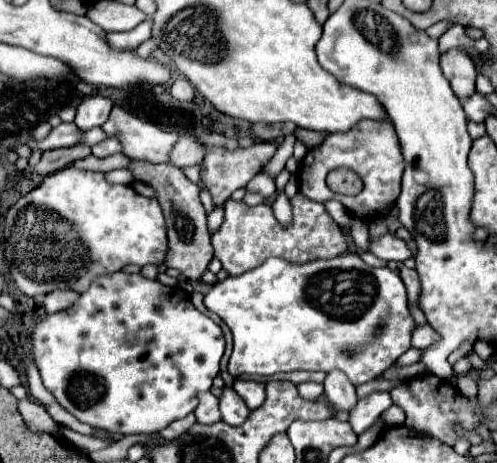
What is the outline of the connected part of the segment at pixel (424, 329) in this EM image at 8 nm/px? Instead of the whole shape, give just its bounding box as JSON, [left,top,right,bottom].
[412,324,440,348]

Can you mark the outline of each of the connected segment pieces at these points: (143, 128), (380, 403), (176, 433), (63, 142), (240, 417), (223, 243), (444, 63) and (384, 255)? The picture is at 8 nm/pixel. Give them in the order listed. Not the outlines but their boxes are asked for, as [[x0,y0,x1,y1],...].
[[102,106,178,162],[350,392,392,434],[160,414,196,442],[30,124,82,150],[220,388,250,426],[212,194,348,276],[440,48,476,98],[370,234,412,262]]

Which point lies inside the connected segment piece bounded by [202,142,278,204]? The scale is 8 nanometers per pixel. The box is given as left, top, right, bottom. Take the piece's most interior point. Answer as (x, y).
(223, 171)

